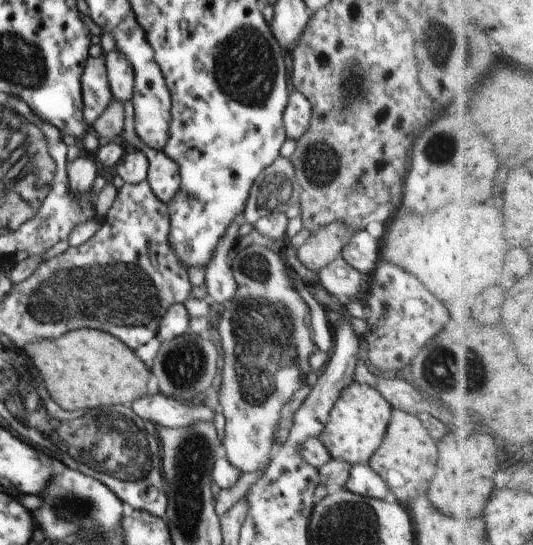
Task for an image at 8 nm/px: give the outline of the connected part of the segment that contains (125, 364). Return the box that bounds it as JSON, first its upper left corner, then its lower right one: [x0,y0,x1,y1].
[23,328,151,410]

